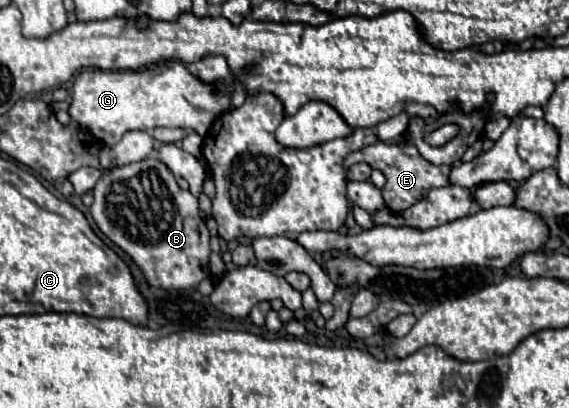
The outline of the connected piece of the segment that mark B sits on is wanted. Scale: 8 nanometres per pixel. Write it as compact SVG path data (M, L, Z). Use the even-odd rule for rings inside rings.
M154 157L106 171L94 187L92 219L140 267L146 281L154 287L166 291L194 289L210 275L210 235L198 217L198 199L190 191L180 191L174 175ZM162 193L170 193L172 203L166 203L168 195L164 199Z

